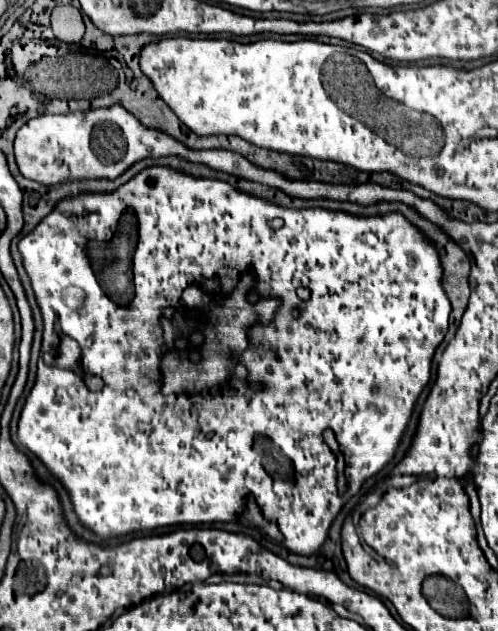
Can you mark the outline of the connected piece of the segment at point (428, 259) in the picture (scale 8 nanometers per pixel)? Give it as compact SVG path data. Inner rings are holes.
M151 165L151 167L147 167L147 169L143 169L143 171L139 171L139 173L137 173L137 175L135 175L135 177L133 177L133 179L131 179L131 181L127 181L127 183L125 183L125 185L121 185L121 187L119 187L119 189L115 189L115 191L109 191L109 193L83 193L83 195L69 195L69 197L65 197L65 199L63 199L63 201L59 201L59 203L57 203L57 205L55 205L55 209L53 209L53 211L51 211L51 213L49 213L49 215L47 215L47 217L45 217L45 219L43 219L43 221L41 221L41 223L39 223L39 225L37 225L37 227L35 227L35 229L33 229L33 231L31 231L31 233L29 233L29 235L25 235L25 237L23 237L23 239L21 239L21 241L19 241L19 245L17 245L17 247L19 247L19 253L21 253L21 259L23 259L23 267L25 267L25 271L27 271L27 275L29 275L29 279L31 279L31 287L33 287L33 293L35 293L35 299L37 299L37 303L39 303L39 309L41 309L41 315L43 315L43 339L42 339L42 344L41 344L41 356L40 356L40 358L39 358L39 360L38 360L38 363L37 363L37 379L35 379L35 385L33 385L33 389L31 389L31 393L29 393L29 397L27 397L27 401L25 401L25 405L23 405L23 413L21 413L21 417L19 417L19 425L17 425L17 437L19 437L19 443L21 443L21 445L23 445L23 447L25 447L25 449L29 449L29 451L31 451L31 453L33 453L33 455L35 455L35 457L37 457L37 459L41 459L41 463L43 463L43 465L45 465L45 467L47 467L47 469L49 469L49 473L51 473L51 475L53 475L53 477L55 477L55 479L57 479L57 481L59 481L59 483L61 483L61 485L63 485L63 487L65 487L65 489L67 489L67 493L69 493L69 499L71 499L71 505L73 505L73 513L75 513L75 517L77 517L77 521L79 521L79 523L81 523L81 525L83 525L83 527L85 527L85 529L89 529L89 531L93 531L93 533L95 533L95 535L97 535L97 537L101 537L101 539L109 539L109 537L121 537L121 535L127 535L127 533L135 533L135 531L153 531L153 529L157 529L157 527L167 527L167 525L169 525L169 527L171 527L171 525L185 525L185 523L187 523L187 525L201 525L201 523L215 523L215 521L233 521L233 519L235 519L235 517L237 517L237 515L239 515L239 513L241 513L241 511L243 511L243 503L245 503L245 495L247 495L247 493L253 493L253 495L255 495L255 501L257 501L257 505L259 505L259 507L261 507L261 511L263 511L263 515L265 515L265 517L267 517L267 519L271 519L271 521L275 521L275 523L277 523L277 527L279 527L279 531L281 531L281 533L283 533L283 537L285 537L285 541L283 541L283 545L285 545L285 547L287 547L287 549L289 549L289 551L291 551L291 553L295 553L295 555L305 555L305 557L309 557L309 555L313 555L313 553L317 553L317 551L319 551L319 549L321 549L321 547L323 547L323 543L325 543L325 541L327 541L327 537L329 537L329 529L331 529L331 523L333 523L333 521L335 521L335 517L337 517L337 515L339 515L339 511L341 511L341 509L343 509L343 505L345 505L345 499L343 499L343 497L339 497L339 495L340 495L340 496L343 496L343 494L344 494L344 492L345 492L345 491L346 491L346 487L347 487L347 482L348 482L348 481L347 481L347 477L346 477L346 475L345 475L345 468L346 468L346 462L345 462L345 461L347 461L347 465L349 465L349 487L347 487L347 489L351 489L351 497L353 497L353 495L355 495L355 493L357 493L357 491L359 491L359 489L361 489L361 485L363 485L363 483L365 483L365 481L367 481L367 479L369 479L369 477L373 477L373 475L377 475L377 473L379 473L379 471L381 471L381 469L383 469L383 467L385 467L385 465L387 465L387 463L391 463L391 461L393 461L393 457L395 457L395 453L397 453L397 447L399 447L399 443L401 443L401 439L403 439L403 435L405 435L405 431L407 431L407 425L409 425L409 421L411 421L411 415L413 415L413 409L415 409L415 403L417 403L417 399L419 399L419 395L421 395L421 391L423 391L423 389L425 389L425 385L427 385L427 383L429 383L429 379L431 379L431 359L433 359L433 353L435 353L435 349L437 349L437 347L439 347L439 343L441 343L441 341L443 341L443 337L445 337L445 333L447 333L447 325L449 325L449 313L451 313L451 303L449 303L449 299L447 299L447 295L445 295L445 289L443 289L443 267L441 267L441 257L439 257L439 251L437 251L437 247L435 247L435 245L433 245L433 243L431 243L431 241L429 241L429 239L427 239L427 237L425 237L425 235L423 235L423 233L421 233L421 231L419 231L419 229L417 229L417 227L415 227L415 225L413 225L413 223L411 223L411 221L409 221L409 219L407 219L407 217L405 217L405 215L403 215L403 213L399 213L399 211L391 211L391 213L387 213L387 215L377 215L377 217L359 217L359 215L353 215L353 213L347 213L347 211L331 211L331 209L323 209L323 207L311 207L311 209L285 209L285 207L279 207L279 205L275 205L275 203L271 203L271 201L267 201L267 199L265 199L265 197L257 197L257 195L249 195L249 193L243 193L243 191L239 191L239 189L235 189L235 187L231 187L231 185L229 185L229 183L227 183L227 181L221 181L221 179L207 179L207 177L193 177L193 175L189 175L189 173L185 173L185 171L177 171L177 169L173 169L173 167L161 167L161 165ZM127 207L133 207L133 211L135 211L135 215L137 215L137 221L139 221L139 229L137 229L137 237L139 237L139 239L137 239L137 249L135 249L135 255L133 255L133 285L135 285L135 295L133 295L133 299L131 299L131 301L129 301L129 303L127 303L127 305L117 305L117 303L115 303L115 301L111 301L111 299L109 299L109 297L107 297L107 293L105 293L105 291L103 291L103 289L101 289L101 287L99 287L99 279L97 279L97 275L95 275L95 273L93 273L93 267L91 267L91 261L89 261L89 253L87 253L87 247L89 247L89 243L91 243L91 241L111 241L111 239L113 239L113 235L115 235L115 231L117 231L117 225L119 225L119 217L121 217L121 213L123 213L123 211L125 211L125 209L127 209ZM275 217L281 217L281 219L283 219L283 221L285 221L285 223L283 223L283 227L281 227L281 229L271 229L271 227L269 227L269 223L267 223L267 221L269 221L269 219L275 219ZM251 267L253 267L253 269L255 269L255 271L257 271L257 275L259 275L259 283L257 283L257 293L253 293L253 295L257 295L257 297L265 297L265 299L259 299L259 301L257 301L257 303L255 303L255 299L253 299L253 297L251 297L251 295L247 295L247 297L245 297L245 295L246 295L246 292L247 292L247 291L248 291L248 289L251 289L251 288L253 288L253 287L254 287L254 285L255 285L255 283L256 283L256 278L255 278L255 274L252 274L252 273L251 273L251 274L250 274L250 273L246 273L246 274L243 274L243 275L241 275L241 277L240 277L240 279L239 279L239 281L238 281L238 284L237 284L237 277L239 277L239 273L243 273L243 271L249 271L249 269L251 269ZM215 275L217 275L217 277L219 277L219 281L221 281L221 291L225 291L225 293L227 293L227 291L233 291L233 287L235 287L235 285L237 285L237 288L235 288L235 289L234 289L234 291L233 291L233 292L232 292L232 293L231 293L231 294L229 294L229 295L227 295L227 296L224 296L224 298L223 298L223 301L222 301L222 303L221 303L221 304L218 304L218 303L216 303L216 302L215 302L215 301L212 301L212 299L213 299L213 297L214 297L214 295L213 295L213 291L214 291L214 290L215 290L215 289L216 289L216 288L217 288L217 287L218 287L218 285L219 285L219 281L218 281L218 279L206 279L206 280L203 280L203 281L202 281L202 283L201 283L201 284L200 284L200 285L199 285L199 286L196 286L196 285L193 285L193 284L191 284L191 285L189 285L189 283L199 283L199 281L201 281L201 277L215 277ZM179 297L181 297L181 299L182 299L182 301L183 301L183 302L184 302L184 304L185 304L185 306L186 306L186 307L187 307L187 308L188 308L188 310L190 310L190 309L193 309L193 308L195 308L195 309L199 309L199 308L200 308L200 309L201 309L201 308L202 308L202 309L203 309L203 311L204 311L204 313L205 313L205 314L206 314L206 315L207 315L207 317L209 317L209 318L210 318L210 319L211 319L211 320L212 320L212 321L214 321L214 323L213 323L213 326L212 326L212 325L211 325L211 326L210 326L210 327L209 327L209 328L208 328L208 329L206 329L206 331L205 331L205 336L204 336L204 334L203 334L203 333L202 333L202 331L203 331L203 329L201 329L201 330L199 330L199 329L196 329L196 330L193 330L193 329L194 329L194 325L193 325L193 324L194 324L194 319L193 319L193 318L192 318L192 317L186 317L186 315L185 315L185 313L183 313L183 312L180 312L180 311L176 311L176 312L175 312L175 313L174 313L174 314L173 314L173 316L172 316L172 318L171 318L171 319L160 319L160 322L161 322L161 324L162 324L162 328L163 328L163 329L161 329L161 325L159 325L159 321L157 321L157 319L159 319L159 315L163 315L163 313L167 313L167 315L171 315L171 311L173 311L173 307L181 307L181 305L183 305L183 303L181 303L181 301L179 301ZM293 307L299 307L299 309L301 309L301 315L299 315L299 317L297 317L297 319L293 319L293 315L291 315L291 309L293 309ZM255 321L257 321L257 322L259 322L259 323L262 323L262 324L263 324L263 325L267 325L267 323L271 323L271 321L273 321L273 323L271 323L271 327L263 327L263 325L253 325L253 327L251 327L251 329L249 329L249 339L251 339L251 345L249 345L249 339L248 339L248 337L247 337L247 333L246 333L246 332L247 332L247 329L248 329L248 328L249 328L249 327L250 327L250 325L252 325L252 324L253 324L253 323L254 323L254 322L255 322ZM163 336L164 336L164 339L165 339L165 343L166 343L166 345L167 345L167 348L168 348L168 352L167 352L167 353L165 353L165 354L164 354L164 356L163 356L163 358L162 358L162 373L161 373L161 376L162 376L162 379L161 379L161 386L160 386L160 391L161 391L161 393L162 393L162 394L164 394L164 395L159 395L159 359L161 359L161 353L163 353L163 351L165 351L165 347L163 347ZM174 346L175 346L175 348L176 348L176 350L177 350L177 351L179 351L179 352L180 352L180 353L182 353L182 354L185 354L185 355L186 355L186 356L187 356L187 357L188 357L188 358L189 358L189 359L193 359L193 363L192 363L192 364L190 364L190 366L188 366L188 360L187 360L187 358L186 358L186 357L185 357L185 358L183 358L183 359L181 359L181 361L180 361L180 353L179 353L179 352L173 352L173 351L176 351L176 350L175 350L175 348L174 348ZM247 369L249 369L249 379L251 379L251 381L253 381L253 383L255 383L255 381L263 381L263 385L265 385L265 387L263 387L263 389L261 389L261 391L259 391L259 389L255 389L255 387L245 387L245 385L243 385L243 383L241 383L241 381L243 381L243 379L246 379L246 377L247 377L247 375L248 375L248 371L247 371ZM213 435L215 435L215 437L219 437L219 439L221 439L221 441L213 441L213 439L207 439L207 438L211 438L211 437L212 437L212 436L213 436Z

